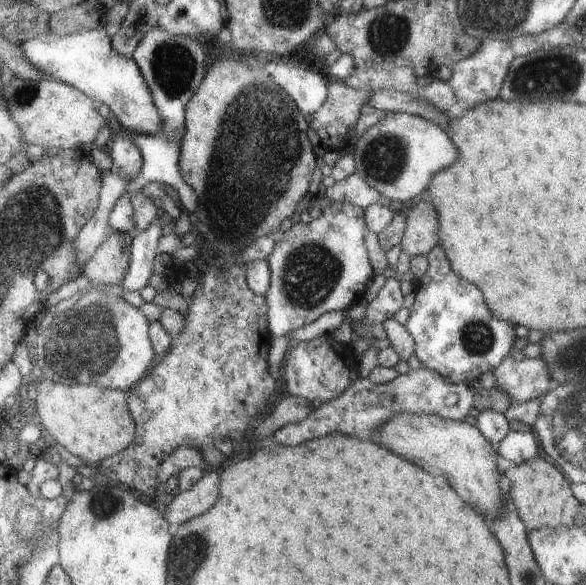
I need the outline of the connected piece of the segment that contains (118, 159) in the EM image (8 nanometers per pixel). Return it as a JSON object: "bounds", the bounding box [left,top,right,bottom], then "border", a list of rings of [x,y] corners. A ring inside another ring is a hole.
{"bounds":[106,127,142,183],"border":[[[114,127],[109,146],[106,149],[111,158],[109,170],[123,178],[127,183],[138,176],[142,166],[140,151],[129,138],[142,133],[136,133],[131,129],[126,129],[120,134],[114,134],[115,131],[117,131],[117,127]]]}

